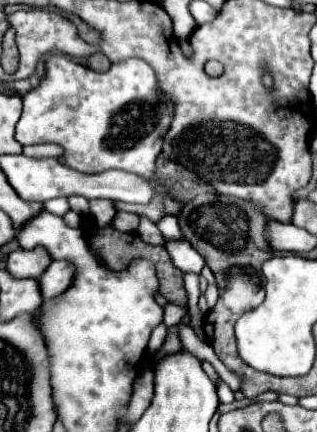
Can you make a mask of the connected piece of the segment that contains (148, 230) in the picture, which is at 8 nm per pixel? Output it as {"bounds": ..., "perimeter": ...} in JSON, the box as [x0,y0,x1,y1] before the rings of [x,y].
{"bounds":[141,218,165,246],"perimeter":[[[141,218],[141,240],[147,242],[147,244],[151,244],[151,246],[165,246],[163,234],[147,218]]]}

